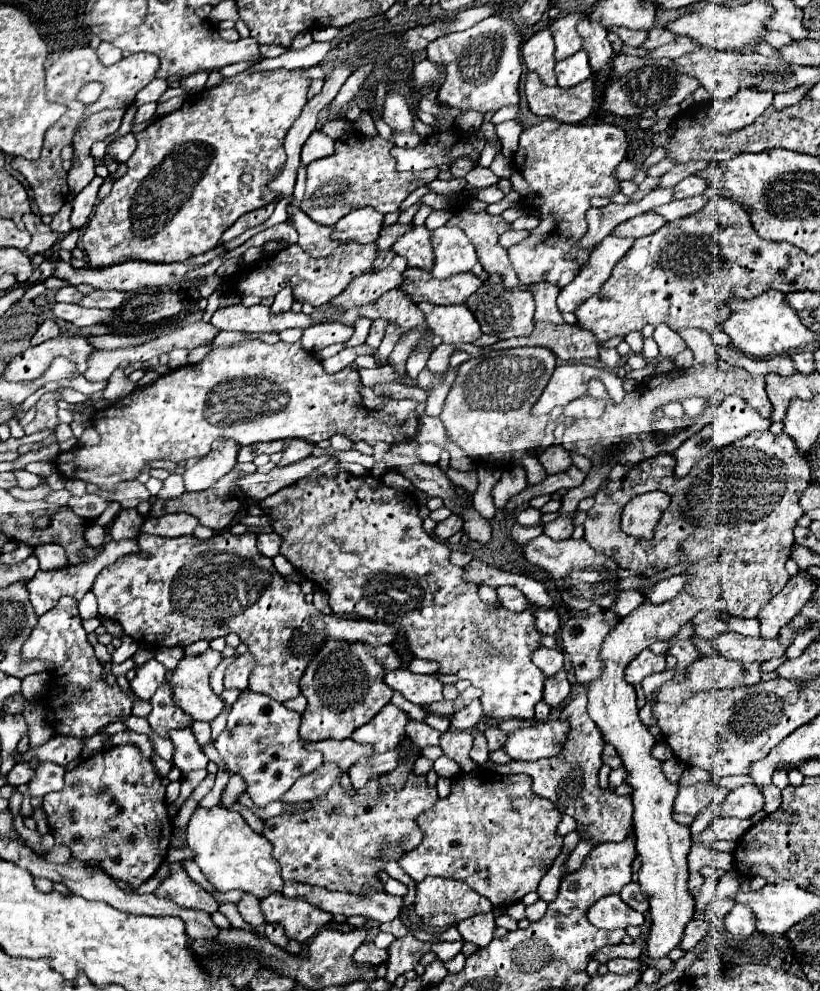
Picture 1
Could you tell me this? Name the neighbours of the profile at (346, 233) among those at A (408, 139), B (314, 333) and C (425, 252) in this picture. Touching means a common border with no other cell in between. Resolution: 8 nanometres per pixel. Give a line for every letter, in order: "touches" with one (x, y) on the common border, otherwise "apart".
A: apart
B: apart
C: apart

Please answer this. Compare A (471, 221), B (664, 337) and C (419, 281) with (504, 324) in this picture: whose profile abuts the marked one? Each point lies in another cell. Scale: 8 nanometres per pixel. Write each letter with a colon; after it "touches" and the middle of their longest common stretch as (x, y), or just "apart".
A: touches (503, 282)
B: apart
C: touches (474, 291)

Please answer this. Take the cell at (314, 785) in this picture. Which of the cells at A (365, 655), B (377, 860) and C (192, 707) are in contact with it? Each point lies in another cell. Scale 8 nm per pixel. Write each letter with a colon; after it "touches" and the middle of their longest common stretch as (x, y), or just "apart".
A: apart
B: touches (326, 793)
C: apart

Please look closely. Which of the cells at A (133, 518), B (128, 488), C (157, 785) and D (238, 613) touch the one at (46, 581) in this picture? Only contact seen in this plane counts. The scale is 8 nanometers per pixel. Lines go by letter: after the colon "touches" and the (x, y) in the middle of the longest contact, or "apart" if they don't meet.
A: touches (121, 540)
B: apart
C: apart
D: touches (116, 560)

